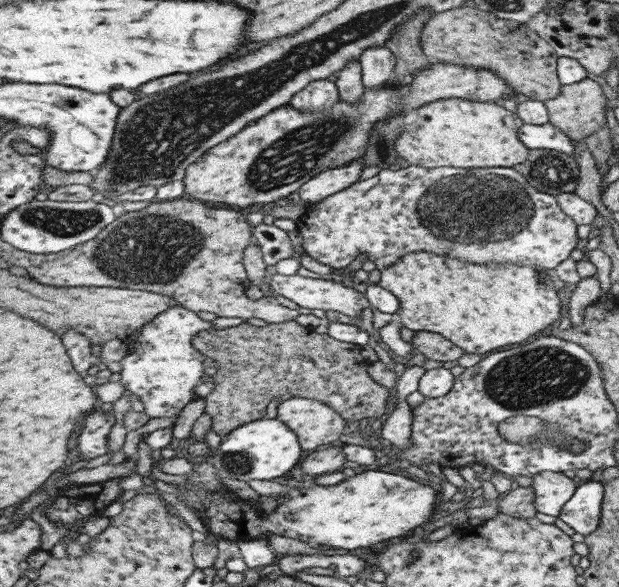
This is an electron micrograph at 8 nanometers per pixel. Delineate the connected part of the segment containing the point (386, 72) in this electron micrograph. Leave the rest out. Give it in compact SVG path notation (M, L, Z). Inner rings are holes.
M388 48L368 50L362 58L363 82L365 88L384 88L394 79L397 57Z

